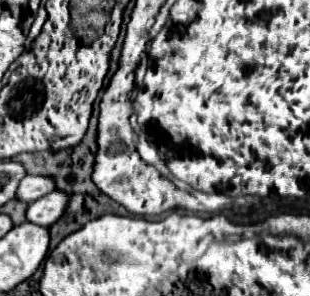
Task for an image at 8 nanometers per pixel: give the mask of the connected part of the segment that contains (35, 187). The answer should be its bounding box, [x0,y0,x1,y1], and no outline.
[17,176,55,204]

